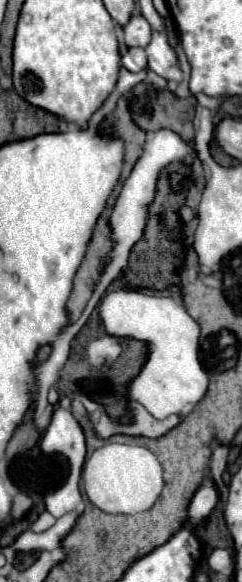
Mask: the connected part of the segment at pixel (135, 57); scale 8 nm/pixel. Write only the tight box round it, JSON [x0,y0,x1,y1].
[122,48,146,72]

